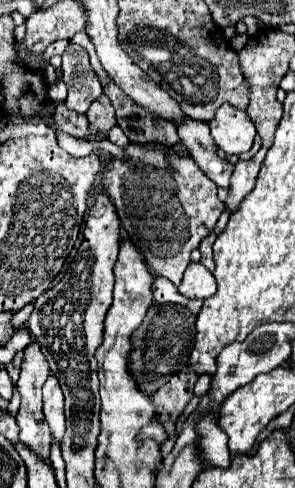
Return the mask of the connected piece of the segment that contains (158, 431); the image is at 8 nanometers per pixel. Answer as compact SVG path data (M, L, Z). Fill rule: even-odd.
M156 418L152 424L148 424L148 426L144 426L144 428L142 428L140 438L154 438L154 440L158 440L158 444L162 444L168 436L166 436L164 426L162 426L162 424L160 424L160 420Z

